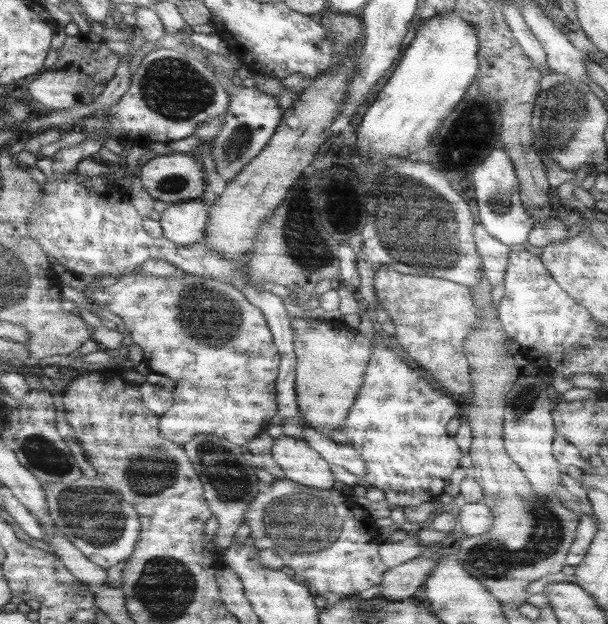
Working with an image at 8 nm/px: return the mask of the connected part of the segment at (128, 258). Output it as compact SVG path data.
M76 168L71 173L65 175L52 175L47 177L46 182L41 184L41 195L27 216L28 234L40 245L40 249L46 253L47 258L54 259L56 263L66 267L68 271L75 274L94 277L98 283L104 281L116 280L116 278L138 271L144 262L152 260L164 260L176 267L180 272L186 272L188 275L214 278L222 283L230 284L240 290L248 302L251 302L256 308L260 309L265 318L272 336L274 336L274 346L280 352L280 372L276 380L276 402L278 402L278 415L282 418L294 418L300 416L298 404L296 404L296 392L294 392L294 366L296 366L296 356L292 350L292 326L291 318L284 307L282 298L271 294L270 292L258 292L256 287L248 284L248 274L245 269L245 263L239 261L226 261L222 259L214 249L202 240L191 245L178 245L170 242L167 238L154 238L143 227L143 217L136 211L132 201L130 201L127 190L121 188L114 181L104 180L102 176L87 177L80 175Z

